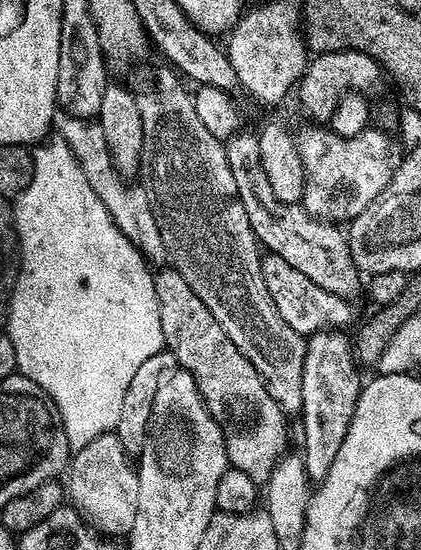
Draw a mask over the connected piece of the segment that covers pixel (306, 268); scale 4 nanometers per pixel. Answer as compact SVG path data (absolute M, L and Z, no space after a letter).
M234 131L233 135L224 141L227 166L231 166L231 174L235 178L235 186L243 202L243 210L247 210L251 230L258 241L266 249L269 247L268 251L272 255L283 258L287 266L295 266L299 274L307 274L307 278L311 278L315 286L323 286L323 290L342 298L353 298L360 288L362 291L363 276L353 265L346 233L338 225L308 216L300 204L279 202L279 198L271 194L267 174L263 174L257 132L241 131Z

